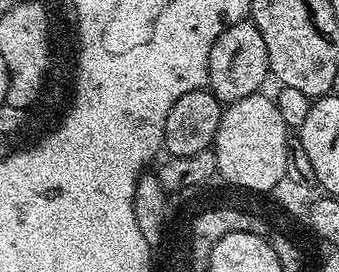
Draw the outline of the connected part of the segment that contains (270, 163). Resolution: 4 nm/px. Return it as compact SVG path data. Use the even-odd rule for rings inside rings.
M258 93L228 104L221 112L221 120L211 148L217 157L217 175L237 187L242 187L245 191L272 192L273 187L279 185L279 181L285 177L287 149L291 145L289 136L291 131L286 127L282 114L279 113L279 109L269 95L267 97L265 93Z

